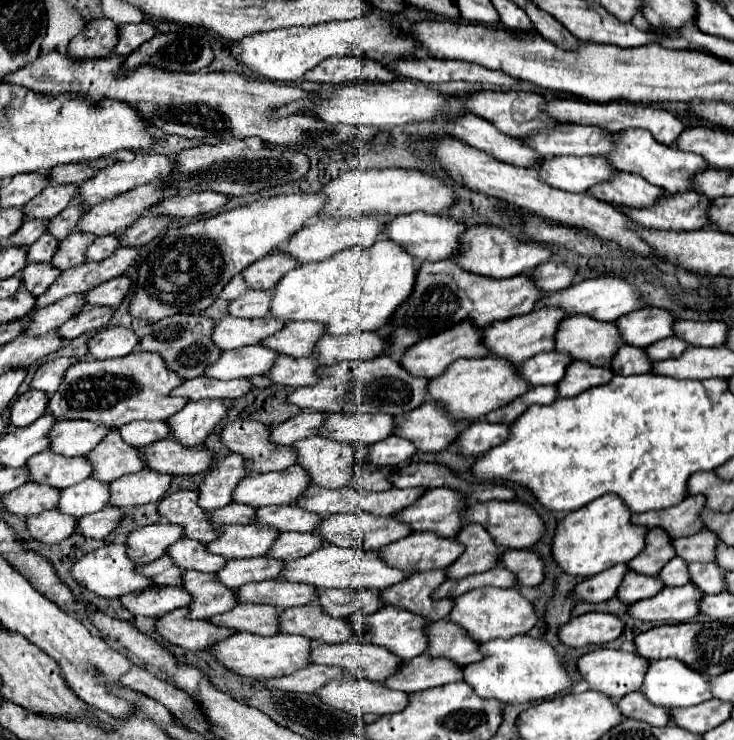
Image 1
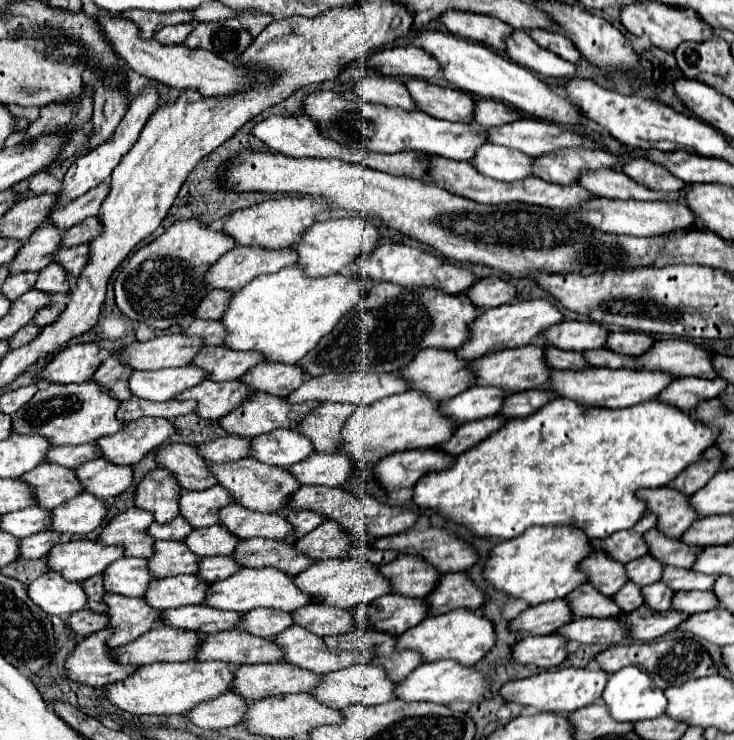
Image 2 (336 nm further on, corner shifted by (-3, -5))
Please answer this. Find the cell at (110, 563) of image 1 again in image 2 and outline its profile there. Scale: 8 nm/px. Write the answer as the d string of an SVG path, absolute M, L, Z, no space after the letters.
M47 571L39 579L31 581L27 593L29 599L39 605L47 615L57 615L64 622L73 611L87 607L87 595L83 595L79 583L65 581L55 571Z

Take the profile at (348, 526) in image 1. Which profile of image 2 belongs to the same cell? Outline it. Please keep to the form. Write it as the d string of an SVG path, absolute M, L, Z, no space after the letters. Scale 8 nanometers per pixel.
M243 539L237 543L233 551L233 559L241 567L261 569L261 567L275 567L291 577L295 577L299 571L307 569L313 561L303 559L303 555L295 555L291 551L293 545L285 545L279 539Z

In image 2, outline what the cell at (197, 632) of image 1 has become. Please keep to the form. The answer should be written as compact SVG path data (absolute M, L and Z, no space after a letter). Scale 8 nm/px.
M107 629L83 637L65 659L65 675L75 683L89 687L105 687L135 673L137 667L115 663L107 647Z

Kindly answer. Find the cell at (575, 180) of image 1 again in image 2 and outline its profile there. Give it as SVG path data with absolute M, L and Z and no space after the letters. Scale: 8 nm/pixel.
M483 143L471 159L471 165L481 175L497 181L519 181L533 175L533 157L493 143Z

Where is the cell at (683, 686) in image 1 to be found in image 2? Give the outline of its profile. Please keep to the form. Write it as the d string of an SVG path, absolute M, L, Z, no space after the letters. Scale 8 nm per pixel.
M623 667L611 675L603 703L615 721L641 721L665 713L667 699L661 689L651 689L651 677L637 667Z

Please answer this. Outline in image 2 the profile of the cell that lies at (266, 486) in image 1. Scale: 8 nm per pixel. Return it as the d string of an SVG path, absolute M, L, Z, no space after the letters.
M219 485L203 491L183 491L179 497L179 515L195 529L211 527L215 525L215 511L227 503L231 503L231 497Z

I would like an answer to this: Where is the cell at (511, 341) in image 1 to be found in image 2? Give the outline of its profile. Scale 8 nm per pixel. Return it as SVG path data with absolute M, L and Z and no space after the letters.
M427 349L427 351L419 351L415 355L415 359L411 363L407 363L405 369L399 371L399 375L401 375L401 379L405 379L409 383L409 389L421 391L429 399L439 403L439 401L445 401L445 399L459 395L461 391L465 391L473 385L473 377L471 377L471 371L467 371L467 365L469 365L469 361L459 359L455 355L455 351Z

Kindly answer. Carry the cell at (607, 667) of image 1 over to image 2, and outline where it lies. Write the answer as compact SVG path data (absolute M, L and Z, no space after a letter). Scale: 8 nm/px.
M555 669L555 671L543 671L539 675L519 679L519 681L507 681L501 689L499 695L505 699L505 703L519 703L523 705L524 712L532 714L540 712L551 713L571 713L579 707L587 707L587 703L597 703L601 701L603 687L607 685L609 675L601 669Z

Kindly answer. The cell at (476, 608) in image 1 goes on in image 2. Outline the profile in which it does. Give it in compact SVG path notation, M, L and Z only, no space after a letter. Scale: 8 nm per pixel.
M449 611L447 615L439 617L427 617L403 635L397 637L397 651L413 649L417 651L425 663L441 661L441 659L453 659L461 665L475 665L491 647L495 645L495 629L489 619L479 615L479 611Z

